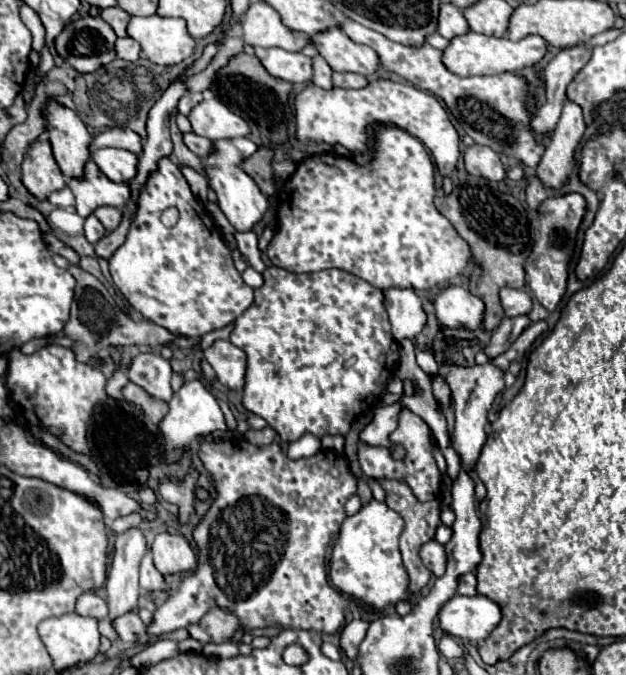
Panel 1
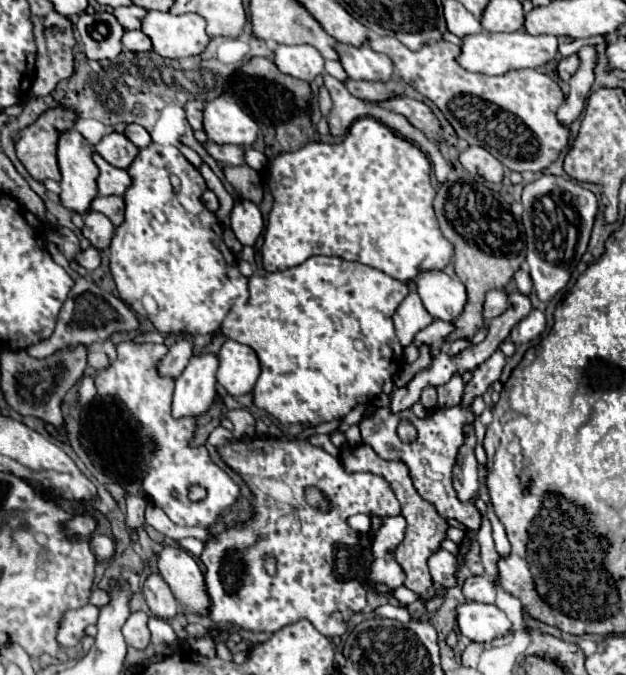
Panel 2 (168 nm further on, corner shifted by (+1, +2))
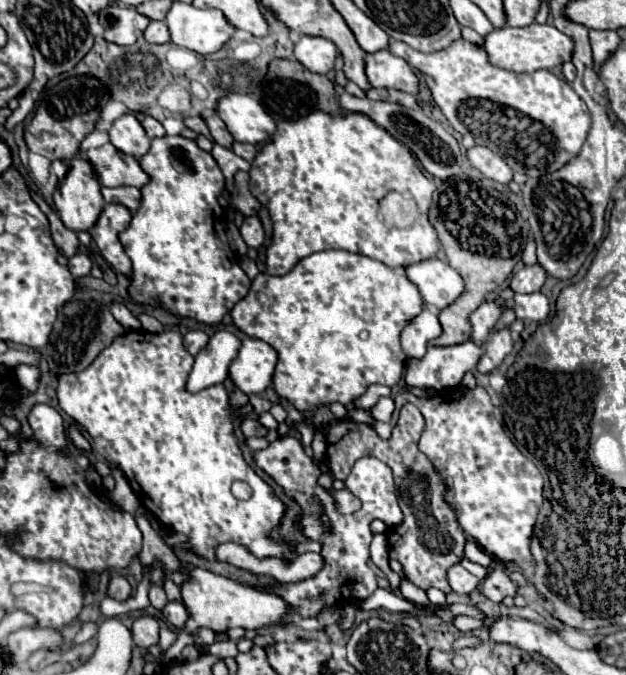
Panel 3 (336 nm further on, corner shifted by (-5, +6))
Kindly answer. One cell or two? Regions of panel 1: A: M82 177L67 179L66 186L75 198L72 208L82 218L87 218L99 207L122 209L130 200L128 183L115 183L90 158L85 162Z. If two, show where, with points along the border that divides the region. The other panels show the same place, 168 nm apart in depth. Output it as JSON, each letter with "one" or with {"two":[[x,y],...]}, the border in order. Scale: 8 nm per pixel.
{"A":"one"}

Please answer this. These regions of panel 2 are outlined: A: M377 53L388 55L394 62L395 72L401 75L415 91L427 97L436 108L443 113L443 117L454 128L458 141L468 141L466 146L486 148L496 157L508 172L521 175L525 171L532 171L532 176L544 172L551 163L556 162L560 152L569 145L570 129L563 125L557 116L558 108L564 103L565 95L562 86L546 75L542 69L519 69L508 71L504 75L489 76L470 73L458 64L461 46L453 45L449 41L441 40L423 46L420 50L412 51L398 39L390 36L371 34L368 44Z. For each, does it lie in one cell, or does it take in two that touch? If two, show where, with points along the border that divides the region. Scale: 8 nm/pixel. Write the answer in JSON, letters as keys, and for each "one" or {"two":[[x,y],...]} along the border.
{"A":"one"}

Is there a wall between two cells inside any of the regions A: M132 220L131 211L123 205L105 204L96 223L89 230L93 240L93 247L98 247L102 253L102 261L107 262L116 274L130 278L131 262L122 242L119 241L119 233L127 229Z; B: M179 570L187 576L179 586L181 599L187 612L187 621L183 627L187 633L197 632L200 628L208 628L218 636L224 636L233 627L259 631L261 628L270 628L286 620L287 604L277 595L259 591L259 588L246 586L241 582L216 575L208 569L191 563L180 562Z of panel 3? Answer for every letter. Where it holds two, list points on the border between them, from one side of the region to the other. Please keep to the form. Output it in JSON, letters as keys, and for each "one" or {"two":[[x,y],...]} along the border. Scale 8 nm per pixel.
{"A":"one","B":"one"}

